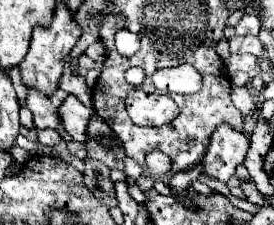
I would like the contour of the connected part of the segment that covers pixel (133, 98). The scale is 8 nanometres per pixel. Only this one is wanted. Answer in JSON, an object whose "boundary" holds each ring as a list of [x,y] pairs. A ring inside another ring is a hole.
{"boundary":[[[130,90],[126,98],[126,112],[138,126],[162,126],[178,114],[178,106],[170,96],[146,94],[144,90]]]}

